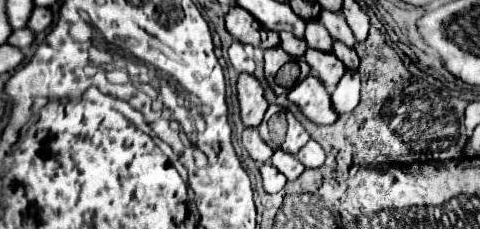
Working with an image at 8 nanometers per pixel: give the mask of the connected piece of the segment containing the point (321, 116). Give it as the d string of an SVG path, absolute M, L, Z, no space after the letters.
M309 75L301 83L289 89L287 99L299 107L299 111L317 125L331 125L337 121L337 113L331 109L331 95L323 83Z

